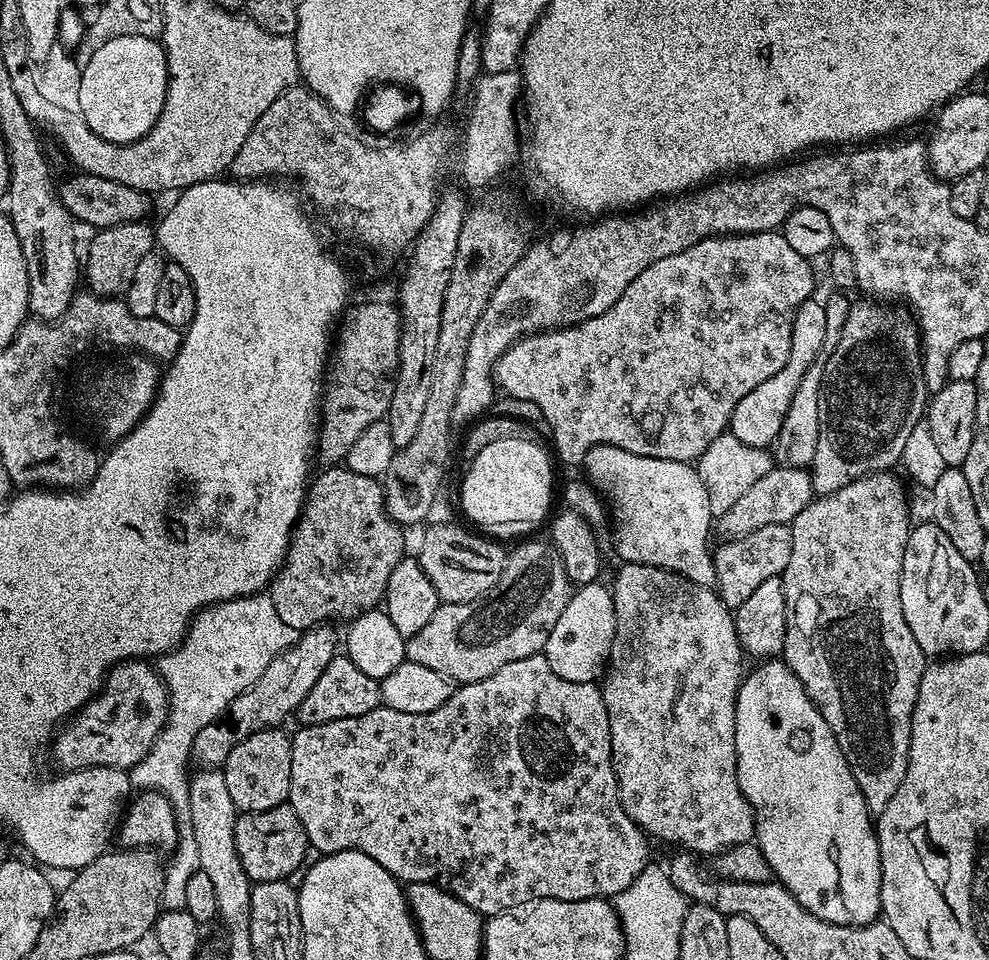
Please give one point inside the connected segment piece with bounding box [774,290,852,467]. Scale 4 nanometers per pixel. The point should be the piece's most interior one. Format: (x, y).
(797, 440)

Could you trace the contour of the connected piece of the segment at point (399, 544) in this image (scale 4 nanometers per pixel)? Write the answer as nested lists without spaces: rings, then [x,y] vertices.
[[[328,466],[320,477],[311,481],[304,497],[304,508],[292,530],[288,553],[279,572],[270,581],[270,595],[278,618],[286,626],[303,630],[316,624],[344,620],[351,622],[356,617],[375,609],[383,601],[390,574],[400,560],[405,559],[405,529],[388,517],[384,509],[384,485],[375,476],[354,474],[347,466]]]

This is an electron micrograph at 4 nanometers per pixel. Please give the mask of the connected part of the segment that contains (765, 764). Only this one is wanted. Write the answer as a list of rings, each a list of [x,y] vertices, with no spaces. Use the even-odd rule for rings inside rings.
[[[768,658],[756,669],[745,675],[743,684],[738,690],[736,699],[736,769],[738,770],[738,786],[742,794],[750,802],[752,811],[756,814],[755,843],[759,844],[766,862],[770,862],[773,877],[791,892],[801,906],[810,910],[818,918],[831,924],[852,926],[857,928],[863,924],[871,924],[881,915],[880,887],[882,886],[882,870],[880,869],[880,847],[876,837],[873,813],[868,811],[866,798],[862,798],[862,790],[858,782],[854,782],[854,774],[830,730],[826,726],[826,718],[814,706],[814,702],[806,694],[802,682],[792,673],[790,666],[780,658]]]

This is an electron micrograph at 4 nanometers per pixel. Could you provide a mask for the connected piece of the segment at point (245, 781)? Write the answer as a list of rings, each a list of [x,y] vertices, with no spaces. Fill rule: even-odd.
[[[267,728],[258,734],[250,734],[226,758],[222,766],[230,798],[240,812],[270,810],[285,803],[290,790],[290,758],[292,757],[292,736],[280,728]]]

